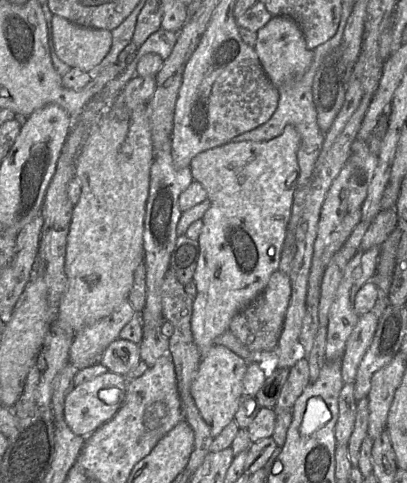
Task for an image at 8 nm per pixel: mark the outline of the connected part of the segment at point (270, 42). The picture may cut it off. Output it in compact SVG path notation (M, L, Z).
M286 16L272 17L257 31L254 49L265 74L277 88L290 80L301 77L314 57L313 50L309 50L306 46L299 25Z

